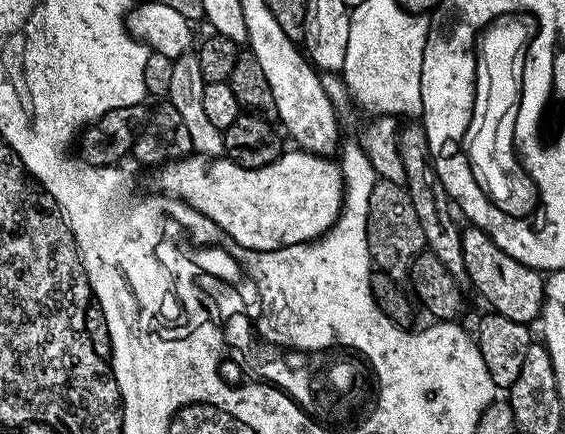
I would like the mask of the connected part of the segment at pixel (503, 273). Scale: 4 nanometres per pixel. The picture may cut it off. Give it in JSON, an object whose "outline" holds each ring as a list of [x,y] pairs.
{"outline":[[[471,225],[461,234],[461,253],[465,257],[466,278],[471,279],[479,295],[496,315],[509,317],[509,321],[534,324],[543,310],[544,276],[521,261],[509,257],[481,228]]]}

